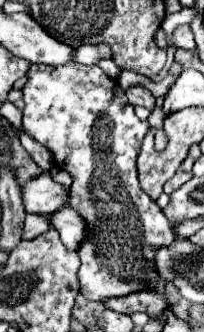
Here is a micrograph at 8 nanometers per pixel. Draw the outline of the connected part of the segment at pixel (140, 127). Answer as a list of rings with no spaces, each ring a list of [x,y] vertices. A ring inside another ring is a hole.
[[[73,64],[73,66],[57,66],[57,68],[47,68],[47,66],[31,66],[27,72],[27,84],[23,88],[23,102],[25,102],[25,110],[23,110],[23,128],[25,132],[35,138],[39,144],[43,144],[55,158],[55,164],[63,170],[67,170],[73,178],[71,184],[71,194],[73,194],[73,202],[71,208],[77,210],[87,222],[89,222],[89,238],[81,244],[79,256],[81,256],[81,268],[79,268],[79,282],[81,282],[81,294],[87,300],[107,300],[107,292],[137,292],[137,290],[145,290],[145,286],[151,286],[153,290],[157,290],[163,280],[157,276],[155,272],[155,248],[159,246],[167,246],[175,240],[173,228],[169,224],[169,220],[165,218],[163,210],[157,206],[157,202],[153,202],[139,186],[139,178],[137,178],[137,154],[141,148],[141,140],[145,136],[145,132],[149,130],[149,122],[141,122],[135,116],[133,106],[129,106],[125,90],[121,90],[121,86],[117,82],[113,82],[111,78],[105,78],[105,72],[99,66],[83,66],[83,64]]]

